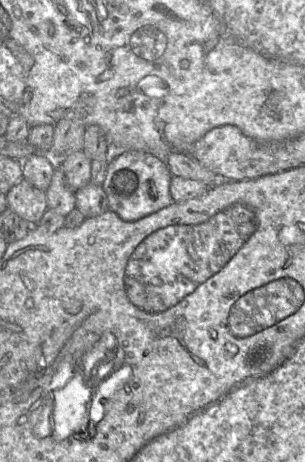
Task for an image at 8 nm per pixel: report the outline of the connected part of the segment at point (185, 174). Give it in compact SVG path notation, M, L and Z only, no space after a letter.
M171 152L165 158L165 161L172 176L198 180L208 187L228 181L204 167L192 156L183 152Z

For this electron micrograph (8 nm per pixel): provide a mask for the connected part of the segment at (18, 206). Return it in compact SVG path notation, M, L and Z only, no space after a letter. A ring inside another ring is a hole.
M22 178L6 194L8 208L30 225L36 225L48 209L46 192Z

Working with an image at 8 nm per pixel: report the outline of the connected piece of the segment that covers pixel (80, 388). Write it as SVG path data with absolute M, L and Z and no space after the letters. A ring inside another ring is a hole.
M76 373L71 380L62 388L54 391L54 414L53 435L62 439L70 437L71 434L83 432L85 434L88 423L88 404L94 392L94 384L91 379L86 379L83 374Z

